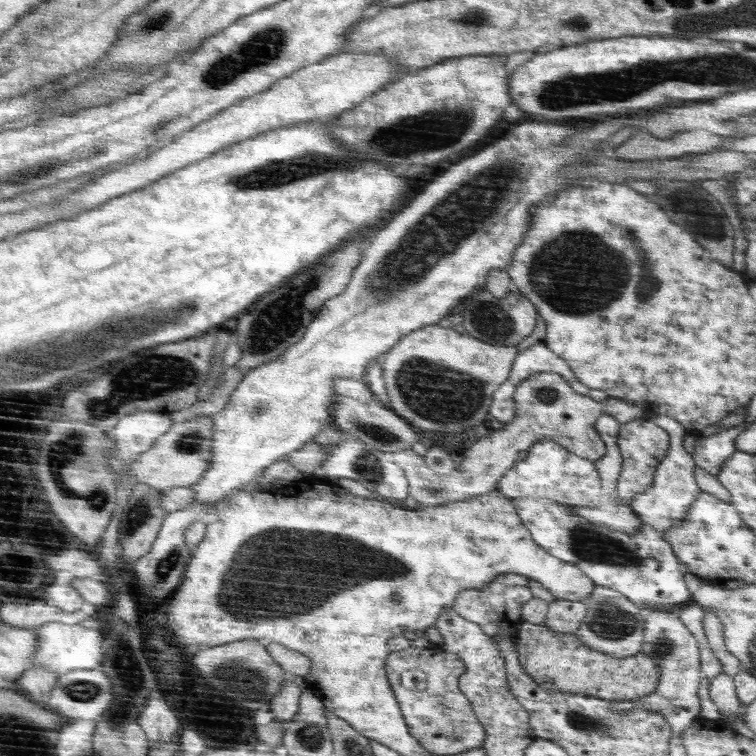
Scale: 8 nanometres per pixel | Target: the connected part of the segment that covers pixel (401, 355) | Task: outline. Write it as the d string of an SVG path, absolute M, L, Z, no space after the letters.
M437 324L419 328L402 336L393 350L386 351L380 364L384 365L385 388L391 401L390 409L403 420L410 420L414 426L422 430L456 433L472 430L472 426L481 425L489 412L492 394L508 379L508 372L512 362L516 362L519 355L516 345L493 345L481 341L473 336L461 334L454 329L444 328Z

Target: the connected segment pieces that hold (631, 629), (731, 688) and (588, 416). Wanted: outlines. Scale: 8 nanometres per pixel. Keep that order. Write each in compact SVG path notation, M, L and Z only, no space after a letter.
M600 584L594 587L585 602L586 616L575 631L582 643L612 657L626 658L640 653L646 622L642 608L628 600L621 592Z
M721 673L717 678L712 679L709 686L709 695L712 702L718 707L720 711L720 720L732 726L729 717L736 715L744 720L744 705L738 702L734 683L732 682L733 676L728 673Z
M538 372L523 379L515 387L513 402L516 416L501 430L475 442L471 448L456 456L456 465L448 475L436 475L427 467L424 457L414 450L392 452L393 460L403 469L409 479L409 496L418 503L418 509L438 507L439 505L459 502L476 495L485 495L500 482L502 475L516 462L518 453L528 451L540 440L550 440L568 449L570 453L585 457L586 460L602 458L607 449L595 430L595 422L600 416L614 416L620 426L633 420L644 418L641 405L628 404L624 400L607 397L604 402L577 393L569 382L558 372Z

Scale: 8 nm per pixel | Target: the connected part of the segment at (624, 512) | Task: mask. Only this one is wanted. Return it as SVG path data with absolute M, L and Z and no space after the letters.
M605 503L596 507L566 506L571 508L571 512L586 518L589 522L609 526L610 528L617 529L618 532L636 534L640 530L640 526L642 526L639 516L630 507L623 505L614 506L611 503Z

